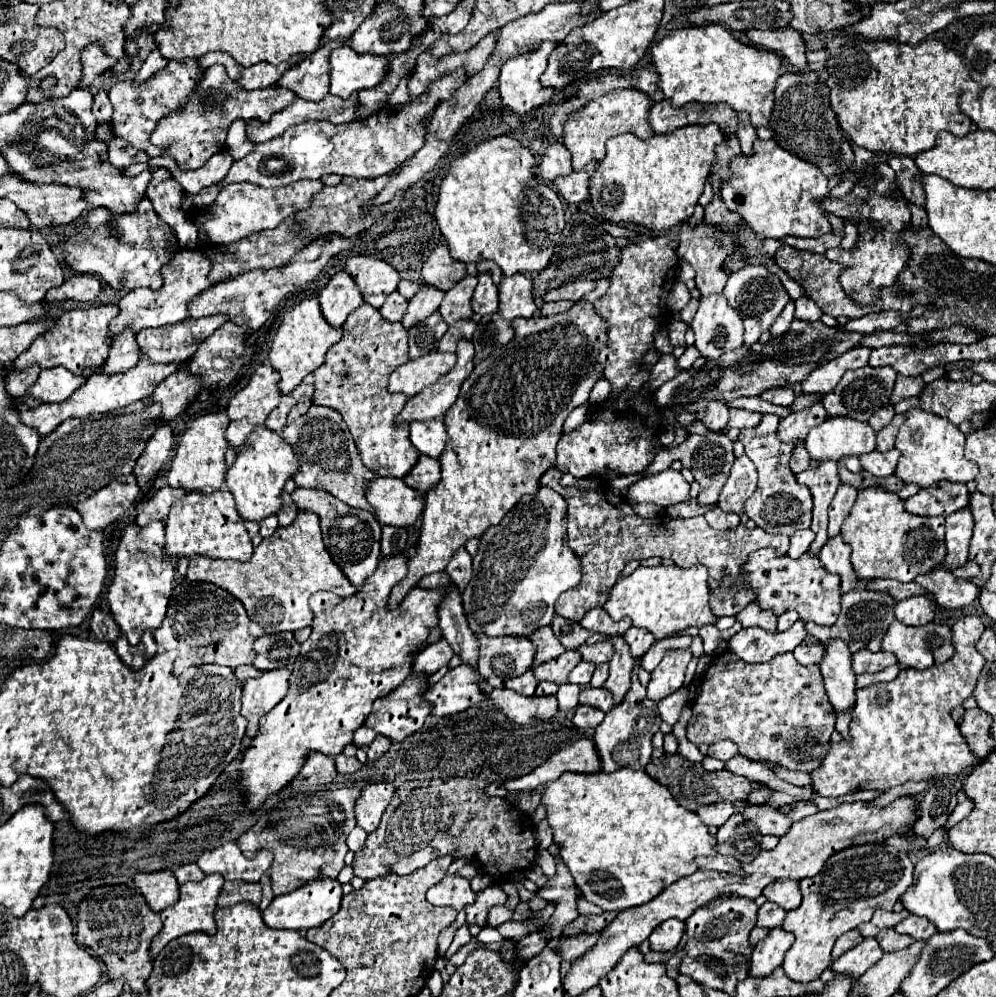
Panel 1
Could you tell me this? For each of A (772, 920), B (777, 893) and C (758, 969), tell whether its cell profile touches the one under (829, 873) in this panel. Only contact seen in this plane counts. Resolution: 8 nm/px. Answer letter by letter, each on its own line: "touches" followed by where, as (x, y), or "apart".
A: touches (784, 918)
B: touches (801, 898)
C: touches (790, 946)

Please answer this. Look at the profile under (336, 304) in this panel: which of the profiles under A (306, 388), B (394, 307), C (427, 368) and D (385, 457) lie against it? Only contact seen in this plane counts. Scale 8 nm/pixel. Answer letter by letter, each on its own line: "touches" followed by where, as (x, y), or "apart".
A: apart
B: apart
C: apart
D: touches (351, 313)

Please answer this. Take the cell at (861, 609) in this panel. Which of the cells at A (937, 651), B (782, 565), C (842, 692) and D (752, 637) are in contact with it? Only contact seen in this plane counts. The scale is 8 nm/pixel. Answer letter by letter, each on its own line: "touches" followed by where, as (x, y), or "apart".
A: touches (884, 634)
B: touches (829, 623)
C: touches (842, 641)
D: touches (806, 629)

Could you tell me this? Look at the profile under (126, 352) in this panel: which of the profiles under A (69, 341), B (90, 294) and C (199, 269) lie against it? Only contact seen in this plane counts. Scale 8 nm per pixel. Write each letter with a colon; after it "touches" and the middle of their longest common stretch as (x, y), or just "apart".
A: touches (108, 355)
B: apart
C: touches (123, 329)

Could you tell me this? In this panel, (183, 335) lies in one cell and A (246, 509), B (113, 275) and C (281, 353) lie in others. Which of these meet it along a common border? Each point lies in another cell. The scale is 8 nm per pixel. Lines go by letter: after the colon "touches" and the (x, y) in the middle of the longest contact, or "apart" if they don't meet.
A: apart
B: apart
C: apart

